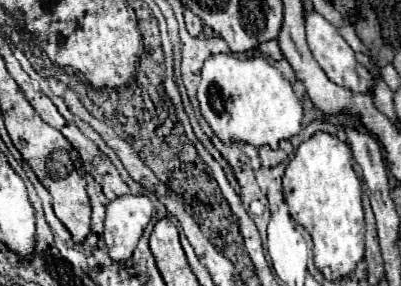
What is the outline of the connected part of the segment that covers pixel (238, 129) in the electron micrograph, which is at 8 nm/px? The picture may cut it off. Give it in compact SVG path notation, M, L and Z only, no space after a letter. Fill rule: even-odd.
M220 52L210 56L202 66L198 100L202 116L222 142L242 140L256 148L264 144L278 148L282 138L292 138L300 132L302 104L292 84L264 54L238 56Z

